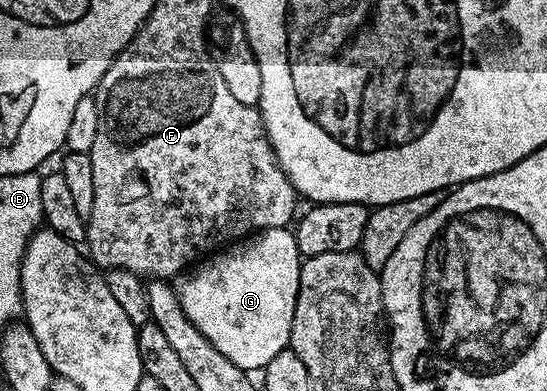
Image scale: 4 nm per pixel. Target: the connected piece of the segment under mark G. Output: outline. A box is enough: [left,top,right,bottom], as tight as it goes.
[174,228,298,372]

